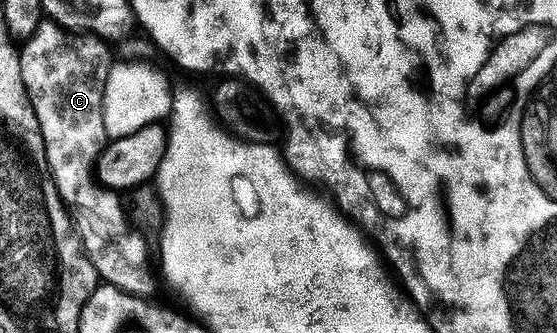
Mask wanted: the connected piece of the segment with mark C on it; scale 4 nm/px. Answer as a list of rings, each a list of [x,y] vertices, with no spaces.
[[[43,21],[37,31],[20,48],[21,72],[23,85],[27,89],[27,97],[31,101],[31,109],[35,109],[35,117],[39,121],[39,129],[45,142],[45,156],[49,172],[53,175],[55,189],[64,201],[66,208],[75,220],[77,234],[95,265],[98,276],[112,287],[117,287],[126,295],[152,296],[157,287],[157,279],[145,262],[149,259],[149,247],[140,230],[131,228],[131,219],[127,207],[121,204],[122,196],[118,192],[102,187],[95,178],[94,167],[104,149],[107,136],[103,125],[103,93],[107,85],[107,77],[111,66],[109,59],[110,44],[90,34],[72,33],[52,21]]]

